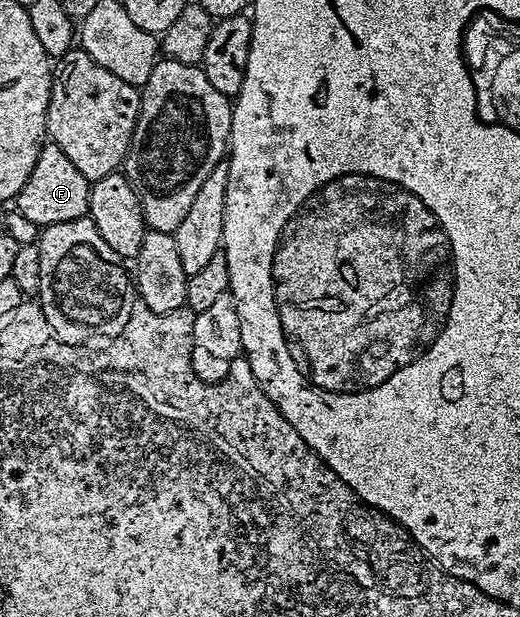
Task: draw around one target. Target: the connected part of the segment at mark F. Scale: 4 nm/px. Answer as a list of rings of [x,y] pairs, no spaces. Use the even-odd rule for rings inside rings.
[[[47,141],[42,147],[40,156],[36,160],[36,168],[32,168],[32,176],[20,188],[16,199],[16,209],[23,214],[24,218],[30,220],[40,228],[45,228],[57,222],[67,222],[77,218],[87,217],[90,208],[90,187],[91,183],[60,152],[56,143]]]

